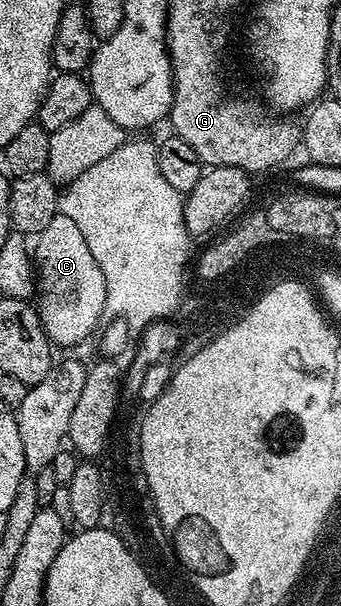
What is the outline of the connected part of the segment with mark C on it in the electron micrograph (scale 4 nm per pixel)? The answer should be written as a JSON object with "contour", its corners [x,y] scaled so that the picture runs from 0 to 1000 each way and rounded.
{"contour":[[[182,351],[167,353],[155,358],[144,370],[135,371],[132,378],[117,388],[106,389],[103,401],[109,401],[109,411],[103,409],[97,424],[109,432],[109,512],[114,515],[114,528],[126,536],[126,546],[138,553],[138,561],[150,564],[152,571],[173,573],[214,573],[243,564],[282,540],[296,520],[308,517],[314,500],[314,479],[308,477],[308,460],[296,452],[296,444],[273,429],[273,421],[261,416],[261,408],[249,403],[246,391],[238,386],[238,378],[229,378],[226,371],[217,370],[202,358],[191,358]]]}

